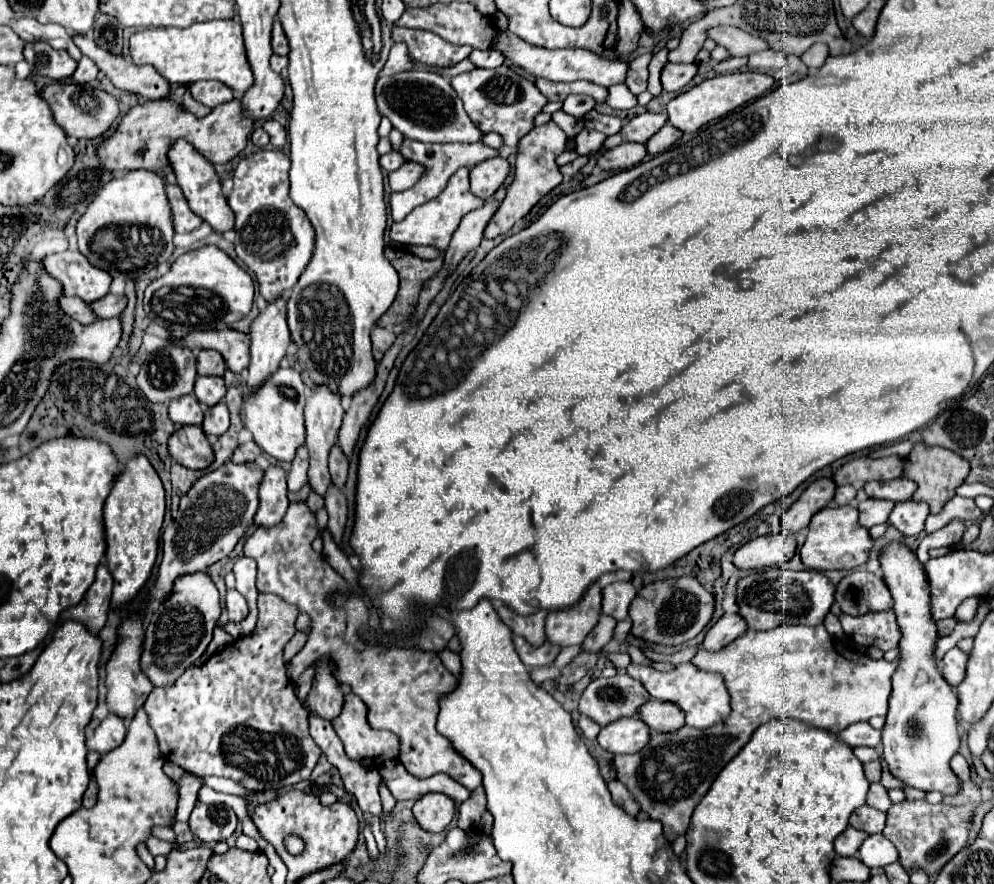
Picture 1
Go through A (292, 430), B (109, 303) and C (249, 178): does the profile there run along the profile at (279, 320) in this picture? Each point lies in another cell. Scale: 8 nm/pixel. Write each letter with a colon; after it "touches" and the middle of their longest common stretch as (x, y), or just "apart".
A: touches (264, 379)
B: apart
C: touches (277, 297)

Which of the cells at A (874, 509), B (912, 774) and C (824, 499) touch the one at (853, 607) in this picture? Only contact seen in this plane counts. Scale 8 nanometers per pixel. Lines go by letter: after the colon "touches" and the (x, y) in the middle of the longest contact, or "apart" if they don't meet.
A: apart
B: touches (889, 590)
C: apart

